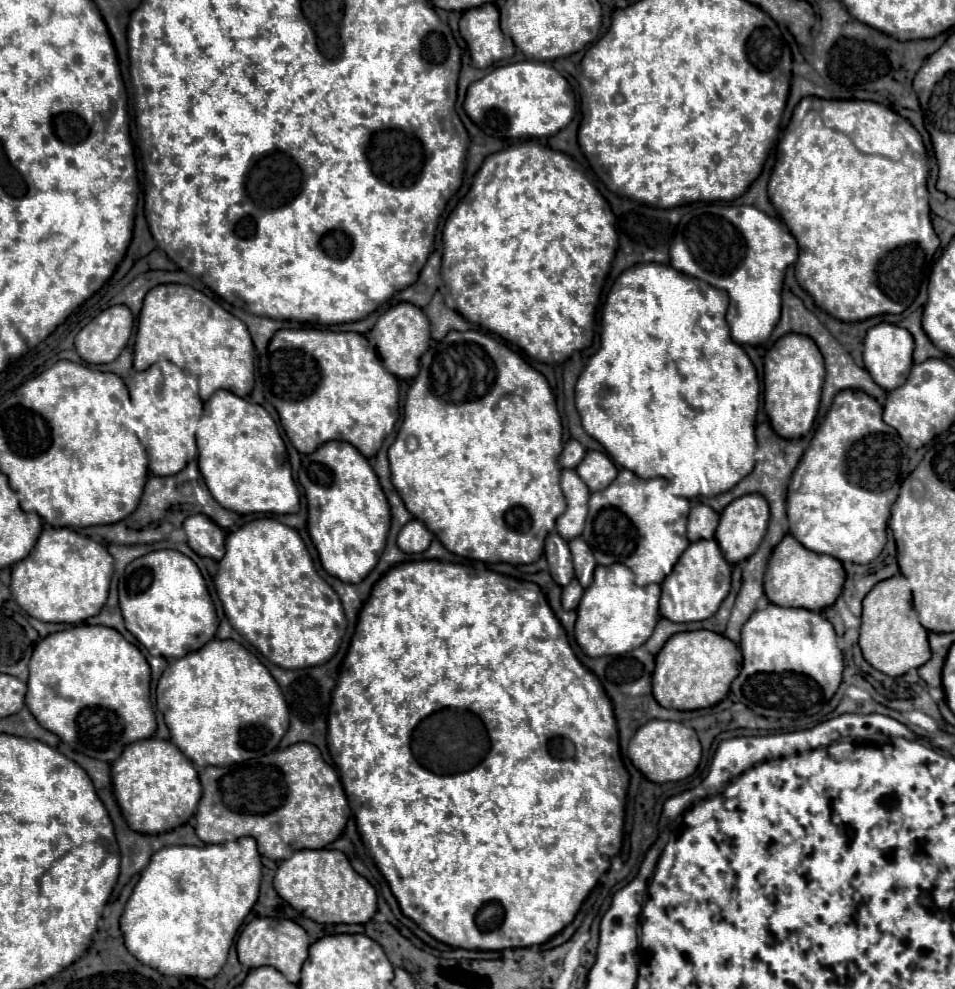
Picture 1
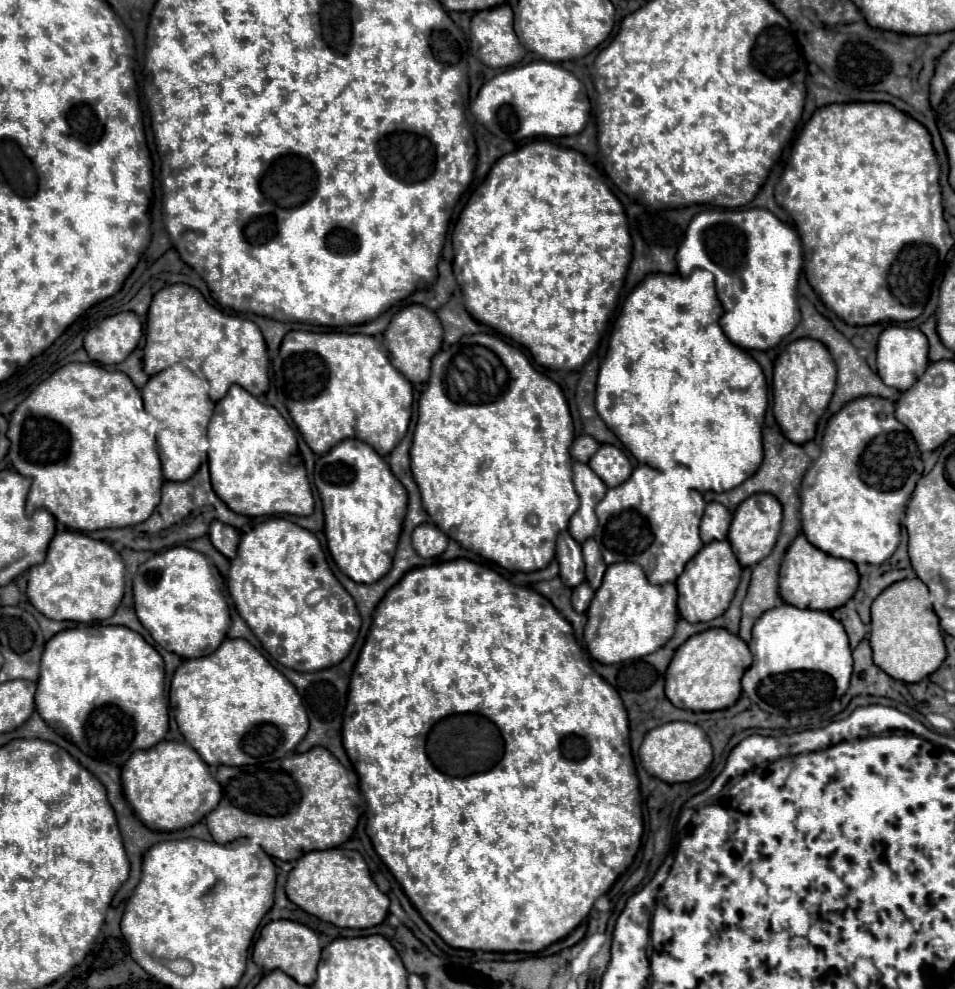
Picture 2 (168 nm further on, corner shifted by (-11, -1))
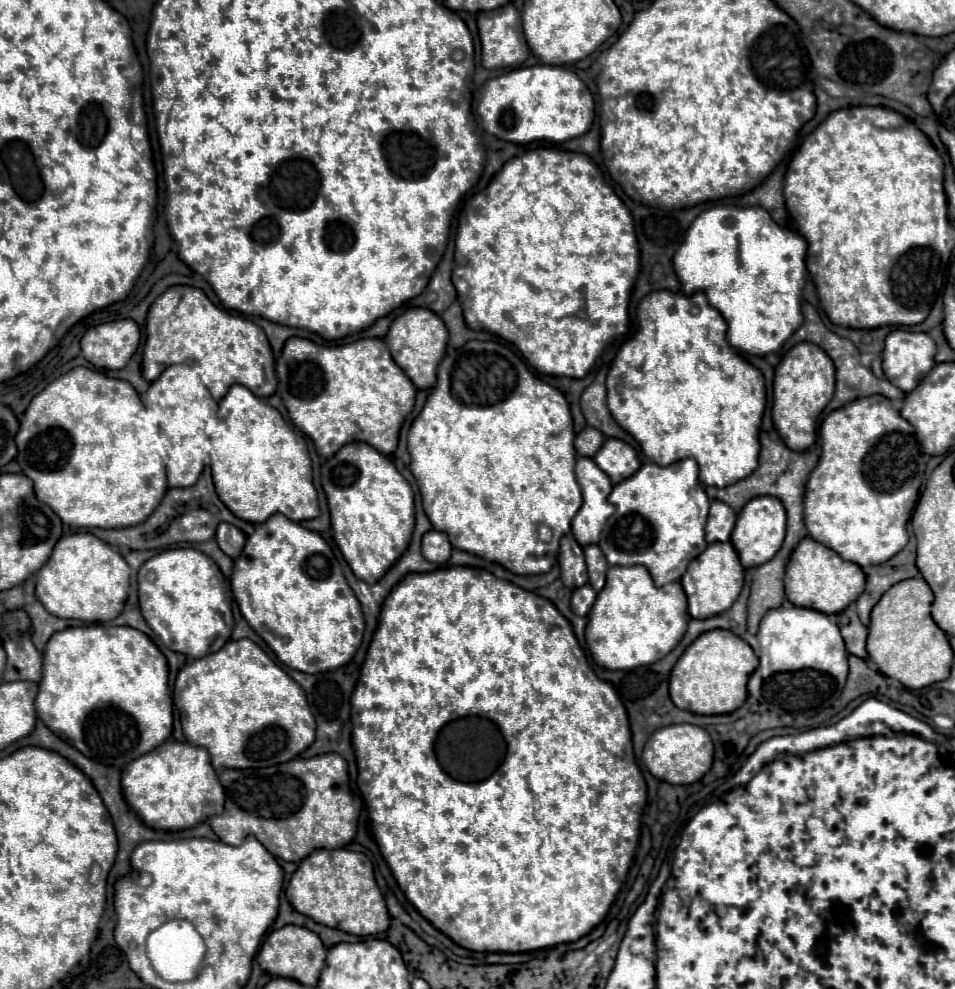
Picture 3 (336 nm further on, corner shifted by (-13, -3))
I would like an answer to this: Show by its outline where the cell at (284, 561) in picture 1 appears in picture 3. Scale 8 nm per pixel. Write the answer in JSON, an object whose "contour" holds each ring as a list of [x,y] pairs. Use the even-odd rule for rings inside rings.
{"contour":[[[282,514],[270,516],[264,524],[258,524],[254,528],[254,534],[248,536],[240,558],[234,562],[232,594],[252,630],[262,640],[266,640],[266,644],[282,664],[294,670],[314,674],[344,666],[346,662],[350,662],[362,642],[364,618],[360,602],[348,586],[332,548],[322,536],[306,530],[304,526],[288,520]]]}

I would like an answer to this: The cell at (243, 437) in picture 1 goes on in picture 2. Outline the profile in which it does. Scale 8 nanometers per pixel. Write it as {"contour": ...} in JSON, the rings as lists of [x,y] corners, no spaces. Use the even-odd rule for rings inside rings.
{"contour":[[[238,384],[216,402],[208,464],[212,488],[230,510],[242,516],[310,516],[314,512],[312,488],[306,472],[296,472],[298,468],[290,464],[294,454],[298,454],[296,434],[274,406],[258,402]]]}

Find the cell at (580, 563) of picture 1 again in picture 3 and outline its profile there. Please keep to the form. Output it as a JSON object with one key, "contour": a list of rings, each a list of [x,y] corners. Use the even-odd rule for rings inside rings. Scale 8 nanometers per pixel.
{"contour":[[[590,544],[584,546],[584,556],[586,556],[586,566],[588,566],[588,578],[590,578],[590,586],[600,592],[604,582],[606,582],[606,558],[602,556],[602,550],[598,544]]]}

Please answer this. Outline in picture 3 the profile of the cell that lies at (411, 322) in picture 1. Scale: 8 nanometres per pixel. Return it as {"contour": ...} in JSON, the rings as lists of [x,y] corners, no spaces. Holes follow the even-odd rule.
{"contour":[[[410,308],[404,314],[400,314],[392,324],[384,338],[388,344],[394,362],[406,372],[406,376],[414,382],[416,388],[432,388],[436,384],[436,368],[446,352],[448,342],[448,330],[438,314],[434,314],[428,308]]]}

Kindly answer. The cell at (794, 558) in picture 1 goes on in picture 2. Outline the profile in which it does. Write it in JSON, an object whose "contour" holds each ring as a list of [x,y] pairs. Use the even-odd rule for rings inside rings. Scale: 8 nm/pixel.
{"contour":[[[800,534],[790,548],[780,566],[780,596],[784,602],[796,608],[812,610],[834,610],[844,606],[858,588],[858,570],[850,560],[834,558],[812,546],[804,534]]]}

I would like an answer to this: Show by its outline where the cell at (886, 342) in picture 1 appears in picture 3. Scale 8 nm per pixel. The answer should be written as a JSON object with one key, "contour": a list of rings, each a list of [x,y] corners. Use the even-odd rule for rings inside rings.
{"contour":[[[892,330],[882,352],[886,380],[902,392],[912,392],[936,364],[934,354],[936,344],[926,332]]]}

